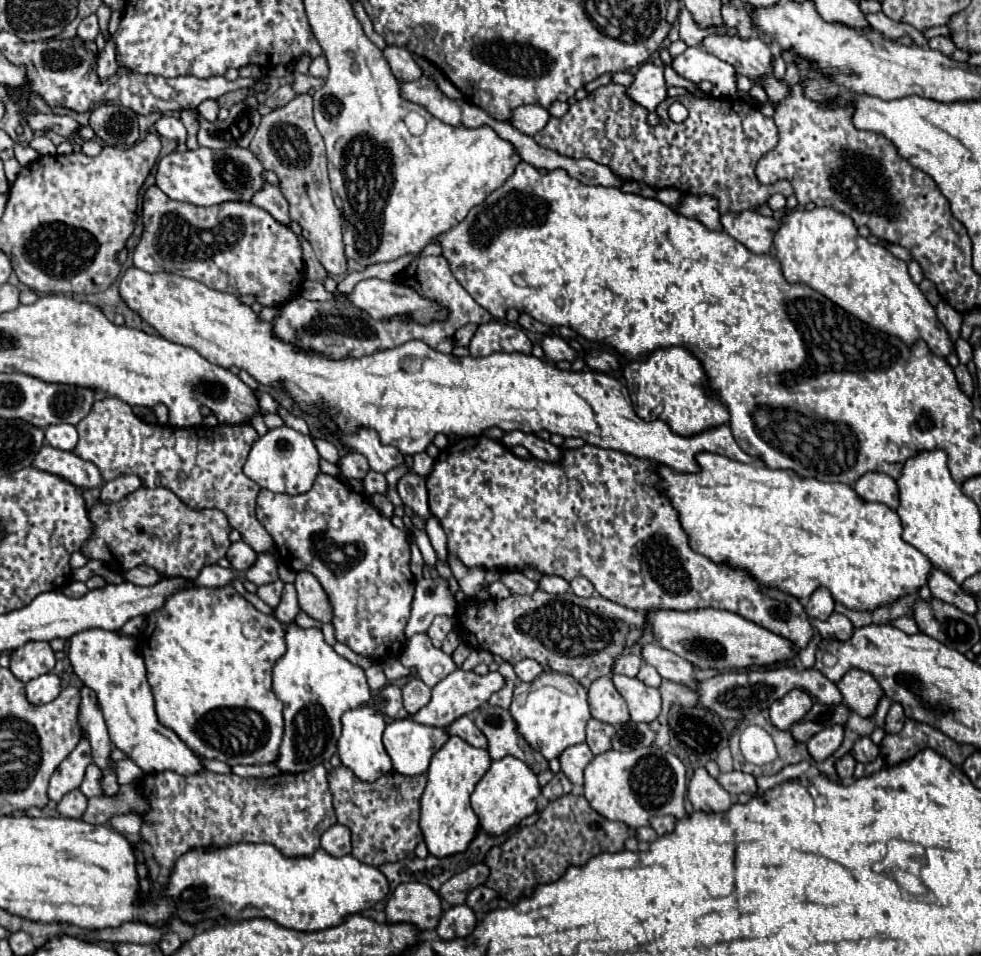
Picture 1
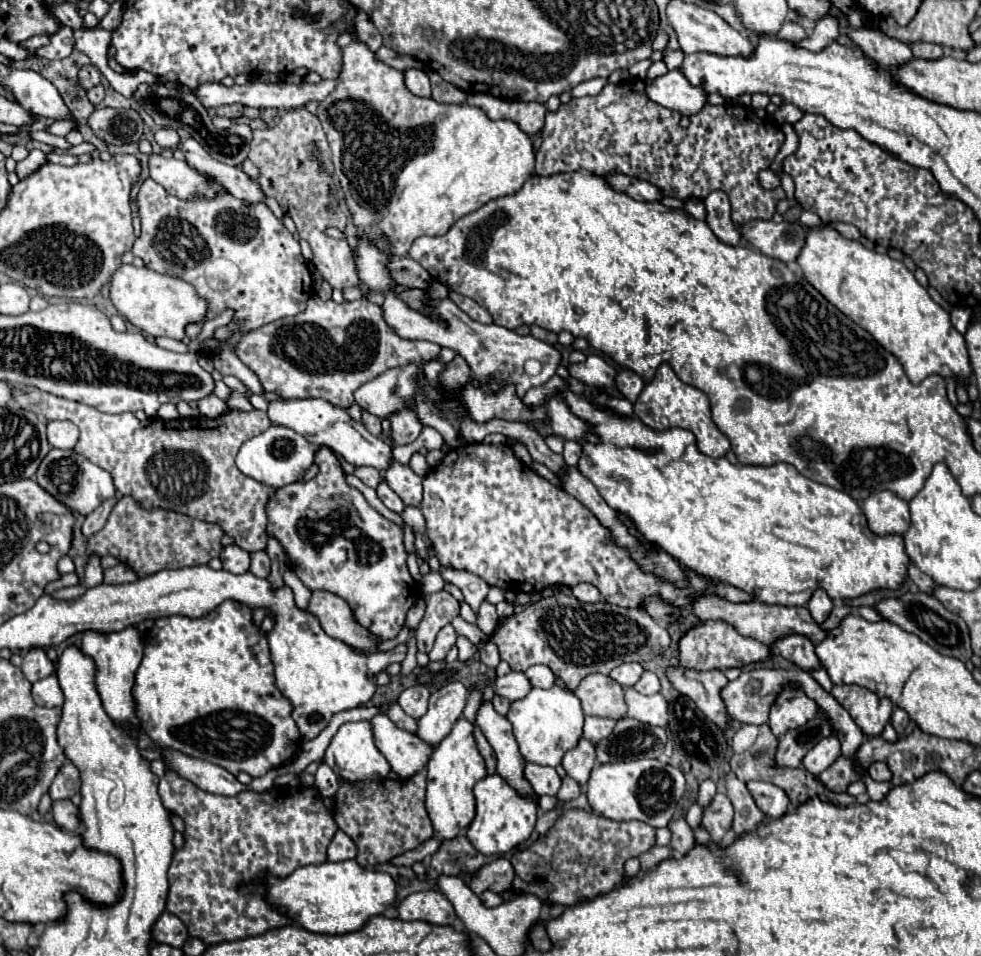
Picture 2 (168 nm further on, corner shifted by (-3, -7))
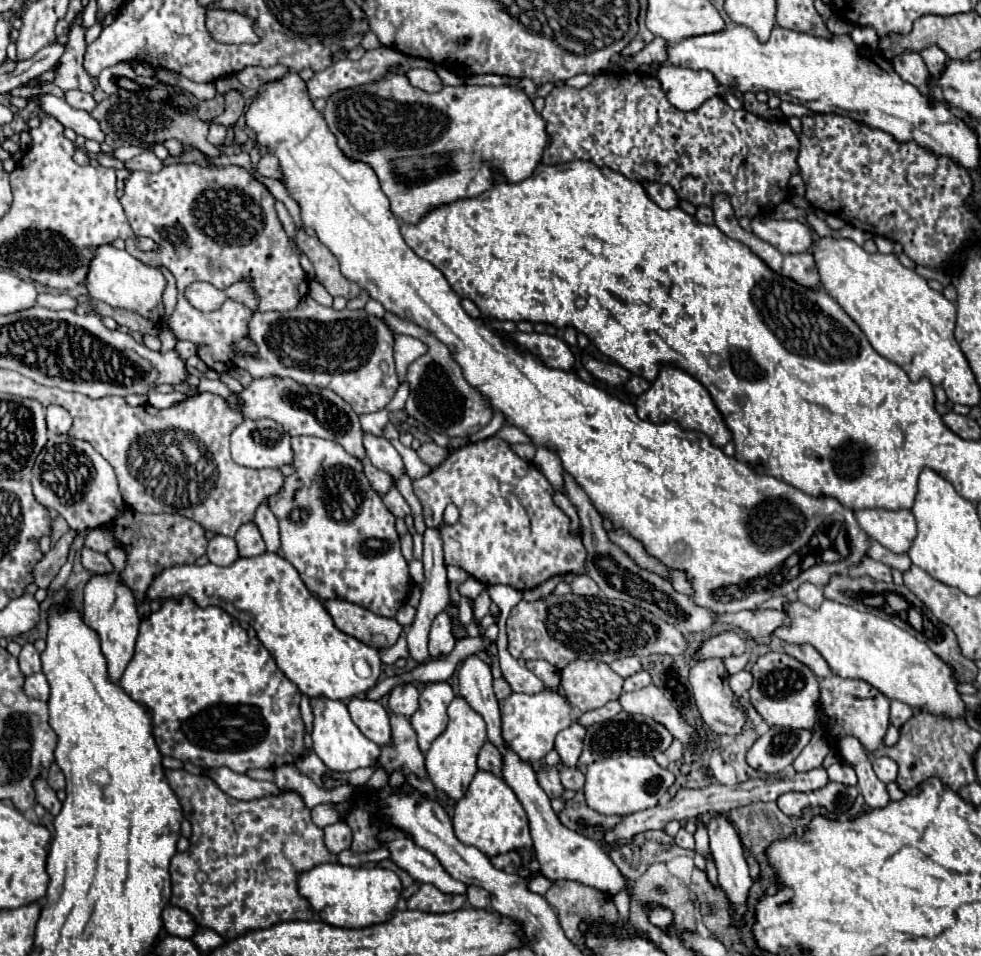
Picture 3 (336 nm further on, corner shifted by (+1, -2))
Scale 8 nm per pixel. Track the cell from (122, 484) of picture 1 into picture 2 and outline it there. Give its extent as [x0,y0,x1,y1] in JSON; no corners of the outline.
[82,497,118,537]

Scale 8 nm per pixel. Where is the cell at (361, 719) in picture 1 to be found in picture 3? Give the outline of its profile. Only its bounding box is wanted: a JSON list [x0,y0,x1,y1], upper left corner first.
[310,696,380,772]

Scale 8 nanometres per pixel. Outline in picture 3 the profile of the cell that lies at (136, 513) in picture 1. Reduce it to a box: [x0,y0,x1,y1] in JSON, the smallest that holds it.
[108,508,208,598]

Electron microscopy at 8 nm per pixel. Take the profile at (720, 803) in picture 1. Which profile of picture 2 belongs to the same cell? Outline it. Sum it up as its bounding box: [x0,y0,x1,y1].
[702,793,734,843]

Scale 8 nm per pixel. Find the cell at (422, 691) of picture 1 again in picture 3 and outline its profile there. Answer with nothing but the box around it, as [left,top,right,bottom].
[388,684,420,718]

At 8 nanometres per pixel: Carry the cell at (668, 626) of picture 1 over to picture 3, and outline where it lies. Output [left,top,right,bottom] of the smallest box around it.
[694,632,746,660]

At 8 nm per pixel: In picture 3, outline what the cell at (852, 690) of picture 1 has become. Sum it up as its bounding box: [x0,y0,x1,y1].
[820,674,890,754]

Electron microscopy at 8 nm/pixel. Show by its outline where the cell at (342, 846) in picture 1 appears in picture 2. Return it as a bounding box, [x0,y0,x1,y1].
[328,831,356,861]

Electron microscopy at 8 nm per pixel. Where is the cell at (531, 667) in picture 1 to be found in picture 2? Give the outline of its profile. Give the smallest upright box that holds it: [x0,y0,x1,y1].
[524,665,556,689]

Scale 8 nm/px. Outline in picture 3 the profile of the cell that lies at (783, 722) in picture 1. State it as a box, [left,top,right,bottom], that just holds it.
[750,652,820,730]

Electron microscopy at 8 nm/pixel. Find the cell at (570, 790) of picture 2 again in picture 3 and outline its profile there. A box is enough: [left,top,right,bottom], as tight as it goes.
[560,768,584,790]

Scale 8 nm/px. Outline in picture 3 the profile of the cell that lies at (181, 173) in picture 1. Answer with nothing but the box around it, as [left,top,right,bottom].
[124,152,162,172]

